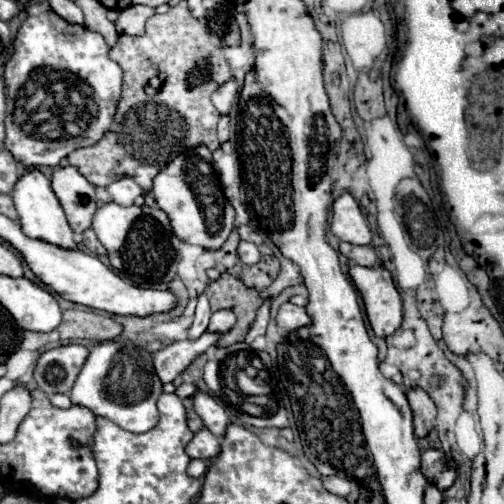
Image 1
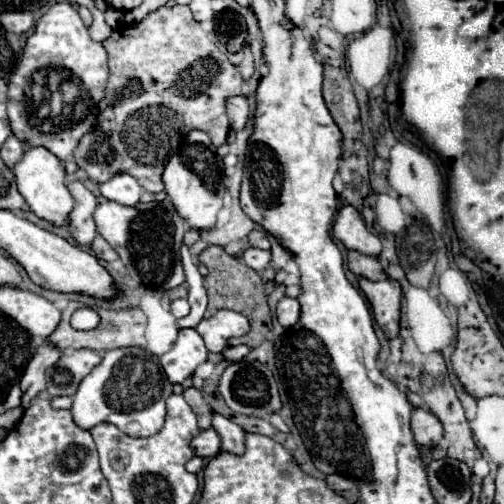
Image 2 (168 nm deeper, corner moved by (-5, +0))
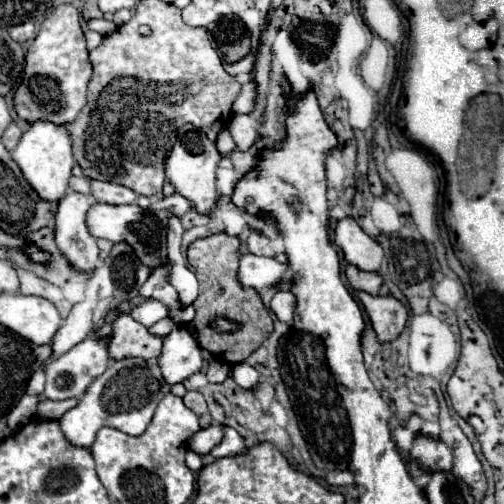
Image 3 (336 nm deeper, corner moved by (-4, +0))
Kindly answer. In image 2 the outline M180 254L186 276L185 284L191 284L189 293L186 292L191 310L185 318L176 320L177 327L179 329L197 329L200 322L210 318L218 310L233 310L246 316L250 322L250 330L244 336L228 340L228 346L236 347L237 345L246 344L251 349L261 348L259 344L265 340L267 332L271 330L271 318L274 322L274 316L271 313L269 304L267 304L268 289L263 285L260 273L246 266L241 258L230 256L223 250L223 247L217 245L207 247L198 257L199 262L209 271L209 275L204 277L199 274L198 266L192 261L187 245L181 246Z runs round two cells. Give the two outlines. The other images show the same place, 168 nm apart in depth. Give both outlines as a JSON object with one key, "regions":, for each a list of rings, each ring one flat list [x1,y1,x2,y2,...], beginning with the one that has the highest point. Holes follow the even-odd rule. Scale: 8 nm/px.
{"regions":[[[187,245,181,246,180,254,186,276,185,284,191,284,189,293,186,292,191,310,185,318,177,319,176,325,179,329,197,329,198,324,204,320,205,311,207,311,208,294,204,288,204,277,199,274,198,266,192,261]],[[217,245,207,247,198,258,204,268,209,271,209,275,204,276,204,288,206,288,208,294,208,305,204,319,210,318,222,309,243,314,250,322,250,330,244,336,228,340,228,346,236,347,237,345,246,344,251,349,261,348,259,344,265,340,267,332,271,330,271,318,274,322,274,316,271,313,269,304,267,304,268,289,263,285,260,273,246,266,241,258,230,256,223,250,223,247]]]}

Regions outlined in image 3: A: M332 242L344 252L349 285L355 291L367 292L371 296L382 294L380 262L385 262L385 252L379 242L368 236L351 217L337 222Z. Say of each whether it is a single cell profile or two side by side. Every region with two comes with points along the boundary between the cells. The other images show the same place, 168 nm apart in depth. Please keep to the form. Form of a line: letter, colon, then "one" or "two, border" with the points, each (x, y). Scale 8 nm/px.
A: two, border (348, 264), (351, 263), (365, 271), (379, 272)

